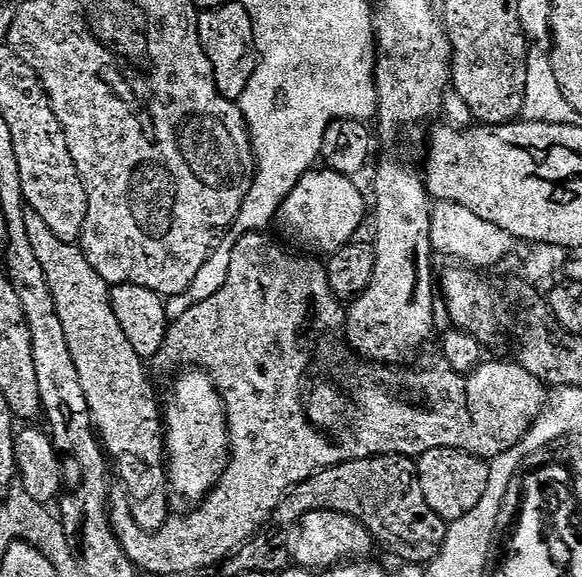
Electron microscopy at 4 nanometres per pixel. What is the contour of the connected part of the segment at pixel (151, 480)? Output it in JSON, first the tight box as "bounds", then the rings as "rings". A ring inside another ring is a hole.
{"bounds":[24,209,171,530],"rings":[[[32,209],[24,212],[24,224],[28,227],[28,241],[36,251],[36,260],[40,260],[40,268],[44,268],[48,288],[52,288],[56,316],[60,316],[60,324],[64,324],[68,352],[72,352],[72,364],[76,364],[76,372],[80,372],[80,385],[84,388],[84,400],[88,400],[88,408],[94,418],[94,429],[116,471],[117,481],[118,478],[122,481],[121,489],[130,500],[132,516],[140,528],[159,530],[171,513],[166,503],[168,466],[164,461],[164,414],[160,400],[158,404],[154,395],[153,384],[146,382],[147,363],[138,355],[136,348],[128,344],[128,336],[124,336],[124,328],[120,328],[120,320],[116,320],[116,312],[112,312],[110,283],[98,275],[92,264],[88,264],[81,249],[75,243],[60,240],[60,236],[56,236],[56,232],[52,232],[52,228],[48,228],[48,224],[44,224]]]}

